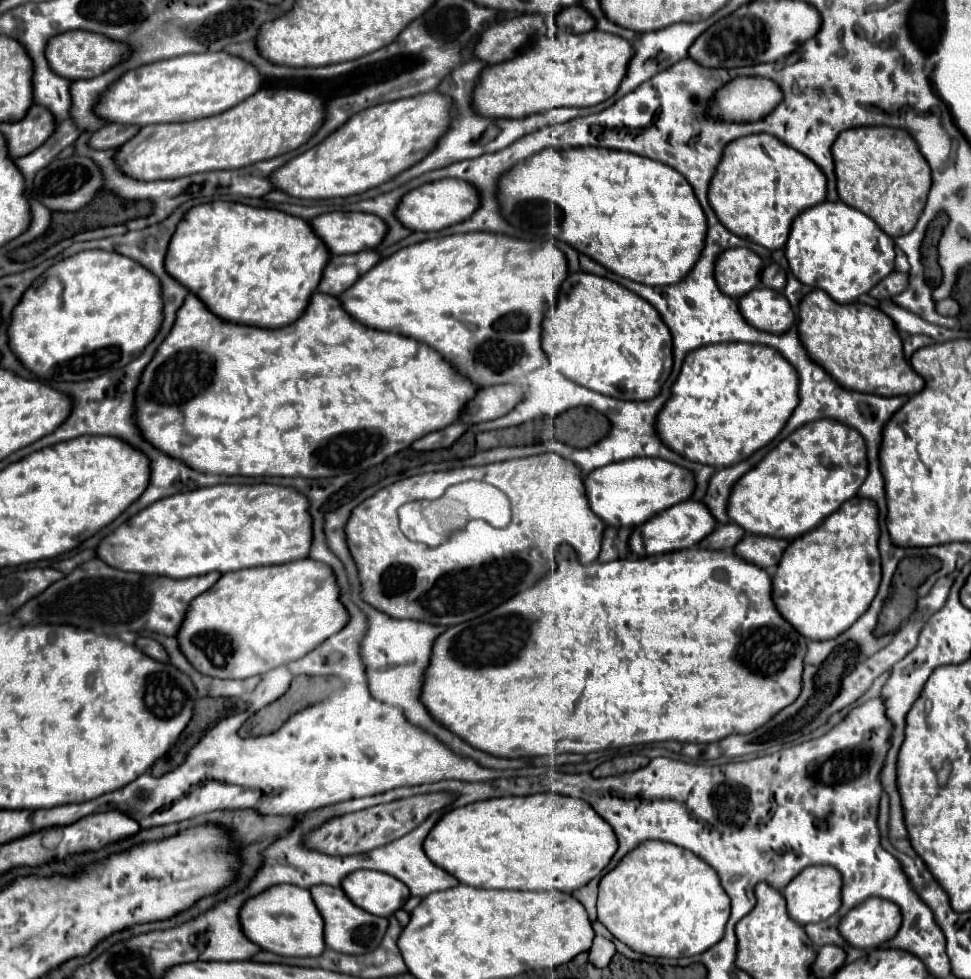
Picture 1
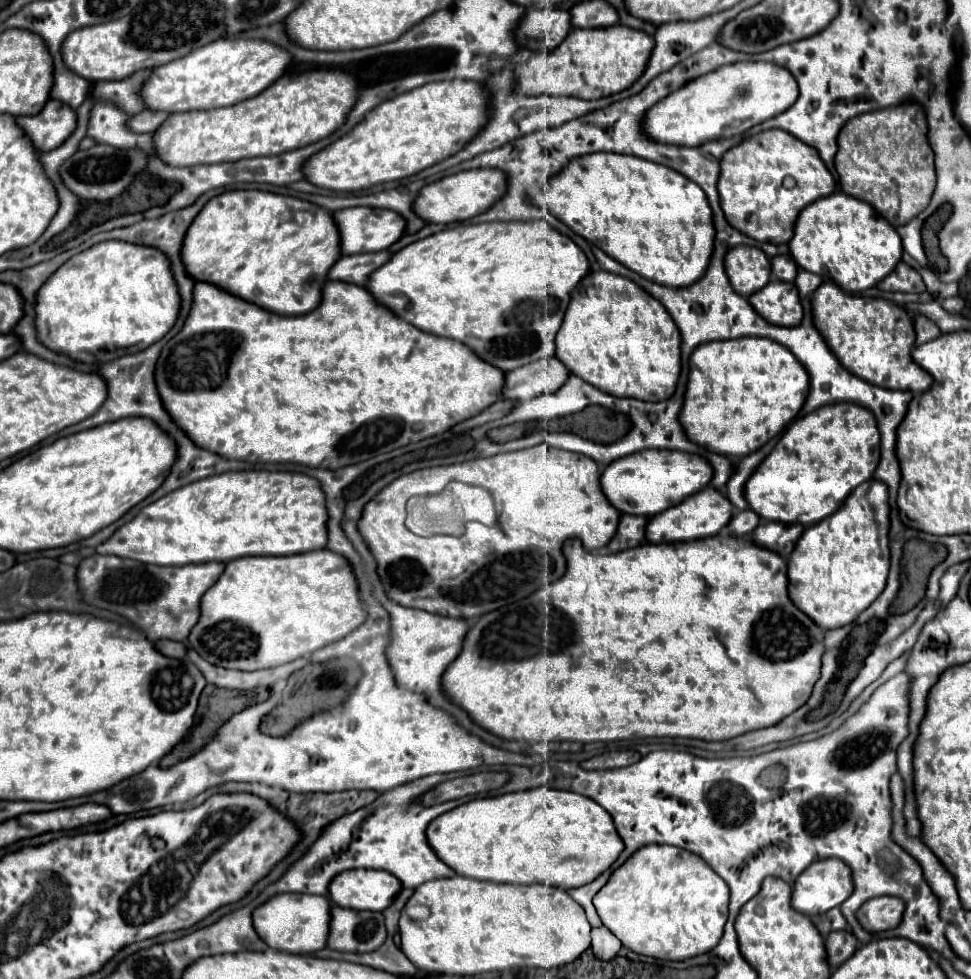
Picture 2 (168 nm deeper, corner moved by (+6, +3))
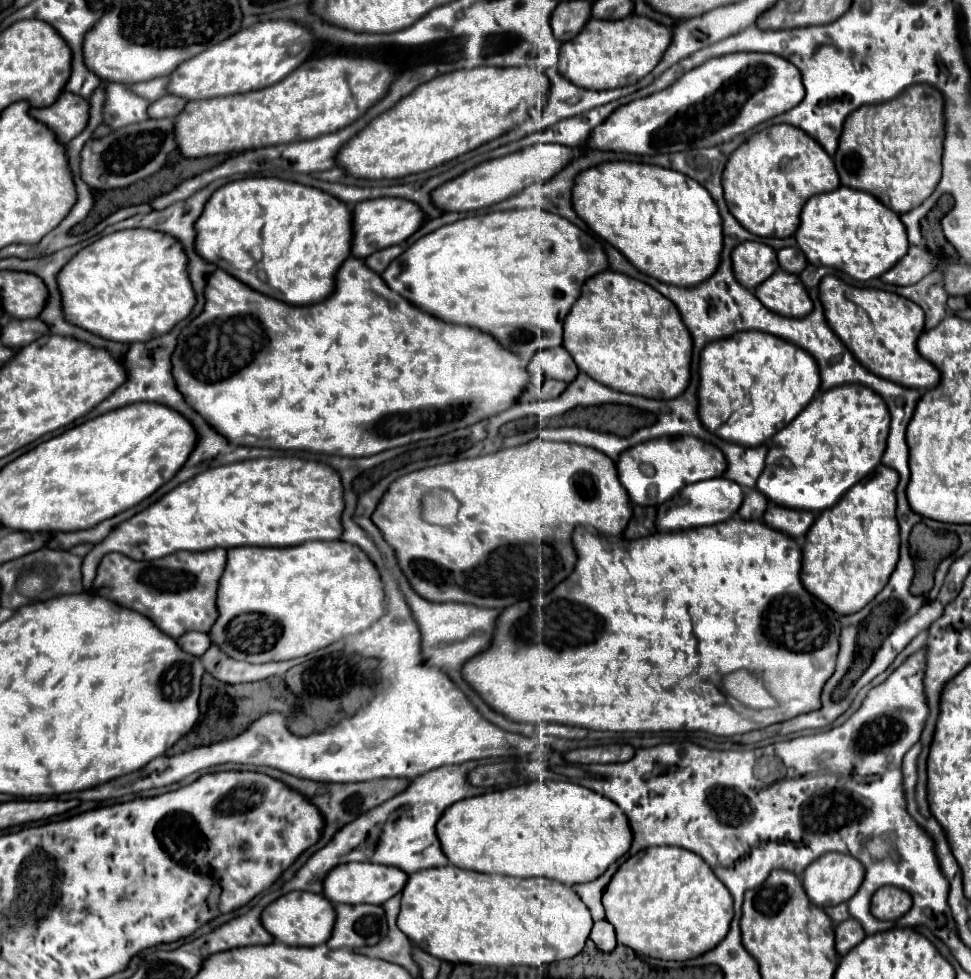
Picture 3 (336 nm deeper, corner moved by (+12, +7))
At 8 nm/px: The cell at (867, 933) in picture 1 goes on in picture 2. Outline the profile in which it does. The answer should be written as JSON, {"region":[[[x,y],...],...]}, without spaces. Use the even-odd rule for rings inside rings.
{"region":[[[878,896],[858,910],[858,920],[868,932],[892,930],[902,922],[906,904],[894,896]]]}

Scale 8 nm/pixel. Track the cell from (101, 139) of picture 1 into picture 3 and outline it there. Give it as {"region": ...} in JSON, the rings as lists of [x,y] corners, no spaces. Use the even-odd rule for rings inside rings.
{"region":[[[162,96],[160,100],[152,102],[148,106],[148,118],[174,118],[182,112],[182,108],[186,106],[188,100],[180,100],[178,96]]]}

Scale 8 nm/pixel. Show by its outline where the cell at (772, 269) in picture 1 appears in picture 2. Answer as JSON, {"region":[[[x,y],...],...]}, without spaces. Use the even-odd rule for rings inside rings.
{"region":[[[774,256],[772,258],[772,274],[782,282],[792,282],[798,274],[798,266],[790,256]]]}

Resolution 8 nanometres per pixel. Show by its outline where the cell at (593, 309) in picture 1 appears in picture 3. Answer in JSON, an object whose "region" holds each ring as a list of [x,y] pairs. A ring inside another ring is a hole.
{"region":[[[604,270],[602,274],[586,280],[586,284],[582,286],[582,294],[578,296],[564,320],[562,346],[568,348],[568,354],[574,356],[576,366],[584,374],[592,376],[596,382],[616,392],[668,400],[680,396],[690,380],[692,338],[680,318],[680,312],[658,290],[620,272]]]}

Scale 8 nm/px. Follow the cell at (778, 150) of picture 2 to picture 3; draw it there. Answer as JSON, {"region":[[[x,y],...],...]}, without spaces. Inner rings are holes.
{"region":[[[774,124],[764,128],[740,144],[724,168],[724,200],[730,214],[752,234],[788,238],[796,232],[800,210],[808,198],[836,190],[840,186],[832,158],[824,148],[800,128],[790,124]],[[788,156],[792,162],[780,170],[780,160]]]}

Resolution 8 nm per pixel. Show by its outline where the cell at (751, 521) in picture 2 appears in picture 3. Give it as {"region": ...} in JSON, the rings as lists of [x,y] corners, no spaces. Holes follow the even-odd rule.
{"region":[[[752,490],[744,498],[744,502],[742,502],[740,510],[738,510],[738,516],[742,520],[762,520],[762,514],[764,514],[766,506],[768,506],[768,500],[758,490]]]}

